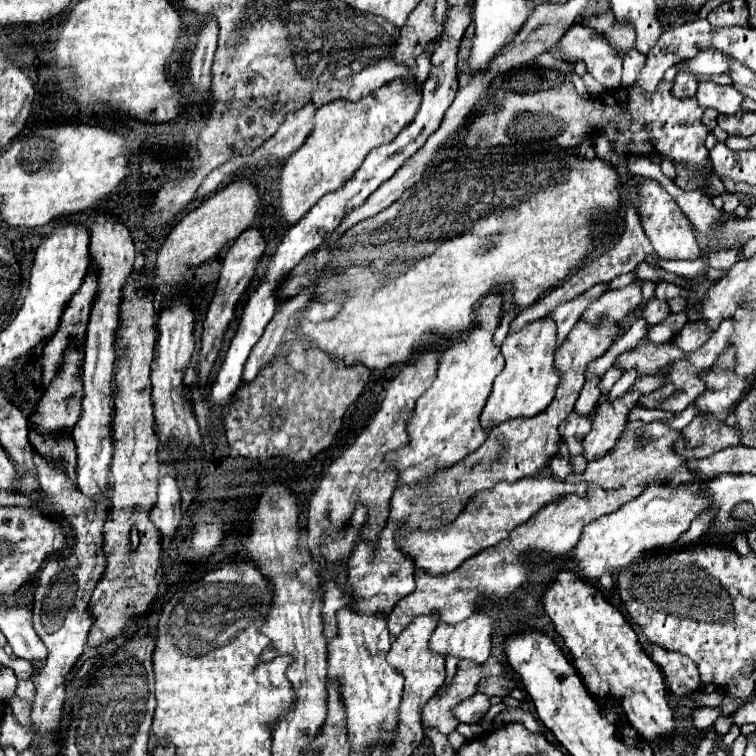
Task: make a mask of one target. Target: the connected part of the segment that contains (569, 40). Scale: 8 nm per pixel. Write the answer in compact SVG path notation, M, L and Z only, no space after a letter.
M573 24L567 28L561 40L557 40L555 48L569 62L581 60L587 66L587 72L607 90L621 82L621 60L617 60L617 50L609 48L605 38L597 32L581 24Z

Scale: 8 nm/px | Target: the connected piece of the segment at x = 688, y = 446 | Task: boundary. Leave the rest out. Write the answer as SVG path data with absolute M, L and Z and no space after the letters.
M695 416L689 426L681 430L685 444L681 444L681 456L707 458L719 448L741 444L741 430L727 426L715 416Z

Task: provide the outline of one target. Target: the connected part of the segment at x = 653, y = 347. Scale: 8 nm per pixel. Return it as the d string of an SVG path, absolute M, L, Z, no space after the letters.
M643 336L633 350L627 350L617 356L615 366L619 366L625 372L635 368L637 378L641 378L641 376L659 374L665 366L683 358L685 358L685 352L673 340L665 344L653 344L651 340L647 340L647 336Z

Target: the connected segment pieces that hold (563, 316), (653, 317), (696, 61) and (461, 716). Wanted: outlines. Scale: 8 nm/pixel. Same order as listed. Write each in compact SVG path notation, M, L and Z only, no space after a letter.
M597 284L593 288L589 288L587 292L583 292L581 296L569 300L569 302L563 302L559 304L553 312L547 314L547 318L553 318L553 322L557 324L557 346L563 344L563 340L567 338L567 334L571 332L571 328L577 324L579 316L583 314L583 310L593 302L597 300L603 292L605 292L605 284Z
M654 298L643 309L636 310L637 318L645 318L649 325L653 326L663 321L671 314L667 301Z
M705 50L697 58L687 60L685 64L679 64L677 68L689 70L689 72L699 72L699 74L725 74L725 72L729 72L725 56L717 50Z
M477 692L475 696L463 700L457 708L453 708L453 716L461 724L477 724L483 718L483 714L489 710L489 706L491 706L489 696Z

